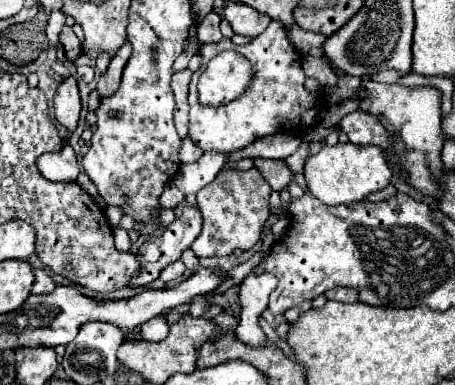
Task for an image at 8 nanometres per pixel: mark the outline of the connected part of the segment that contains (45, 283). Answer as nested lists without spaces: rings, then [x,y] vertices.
[[[34,271],[34,275],[36,275],[36,281],[34,281],[34,287],[32,287],[32,293],[46,295],[46,293],[54,291],[56,283],[52,281],[52,277],[46,271]]]

